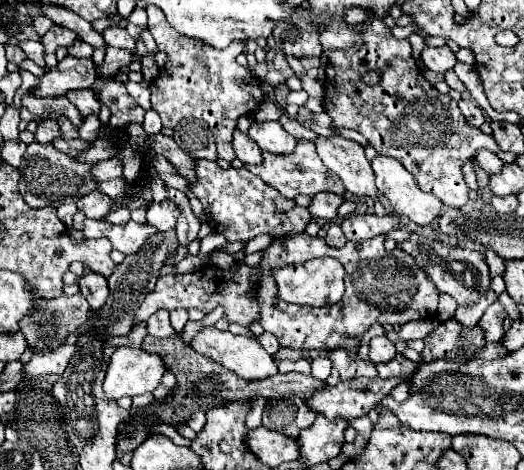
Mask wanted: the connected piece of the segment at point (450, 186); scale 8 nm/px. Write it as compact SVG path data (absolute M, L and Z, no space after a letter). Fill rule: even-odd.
M372 21L370 31L366 31L366 47L350 47L350 51L330 51L324 79L324 109L332 119L334 127L346 127L358 131L366 141L376 149L378 155L388 155L398 159L406 171L410 171L416 179L416 185L434 193L448 207L464 207L468 203L468 185L462 175L462 163L470 161L484 147L492 153L500 151L492 135L484 135L480 129L470 127L464 115L460 113L454 99L442 95L430 85L412 57L412 47L408 39L392 37L390 29L382 21ZM368 71L380 71L382 77L378 85L366 85L362 75Z

